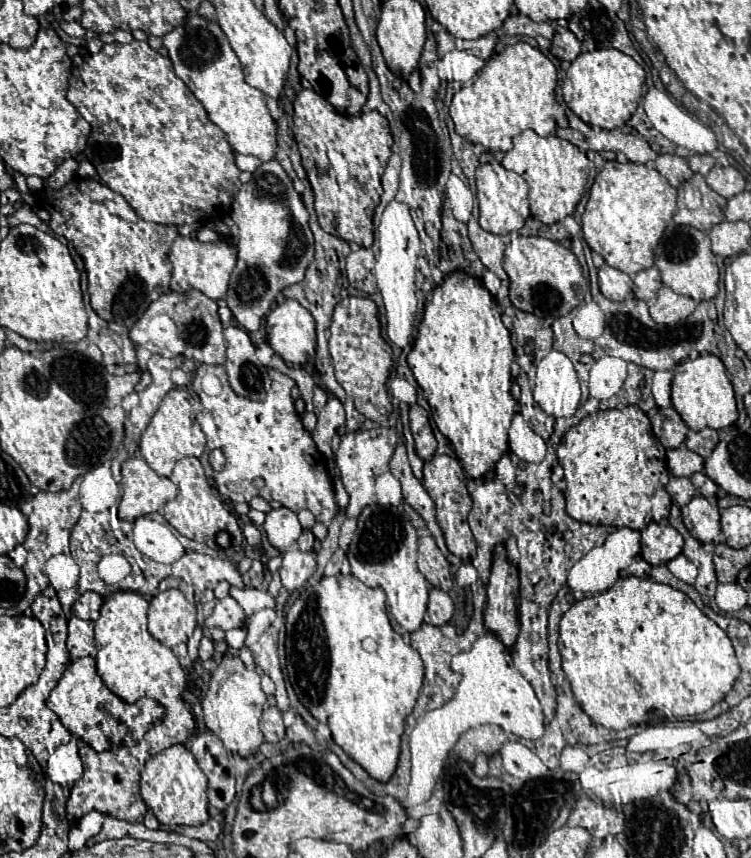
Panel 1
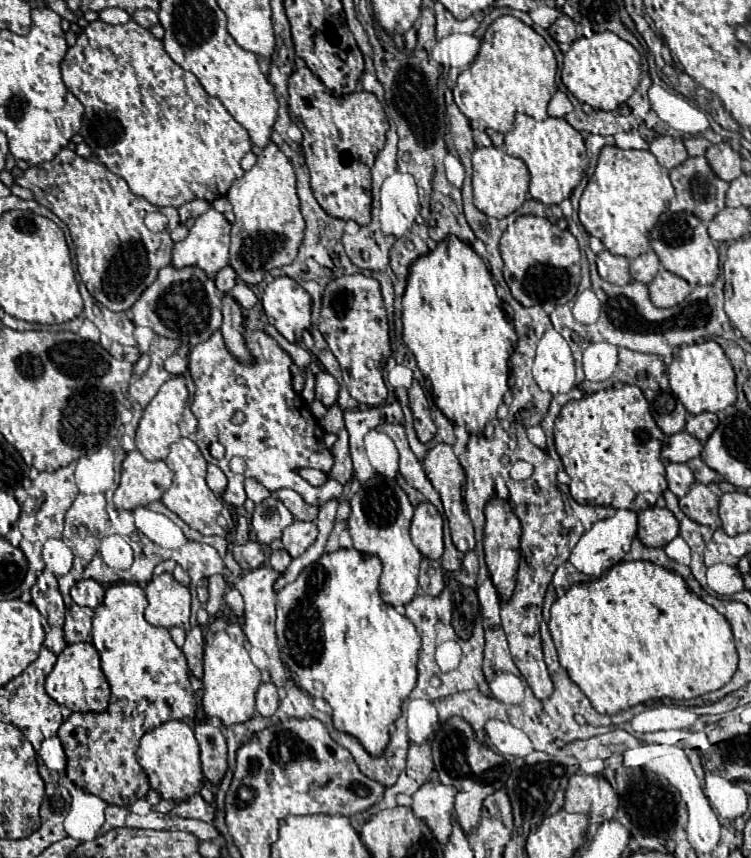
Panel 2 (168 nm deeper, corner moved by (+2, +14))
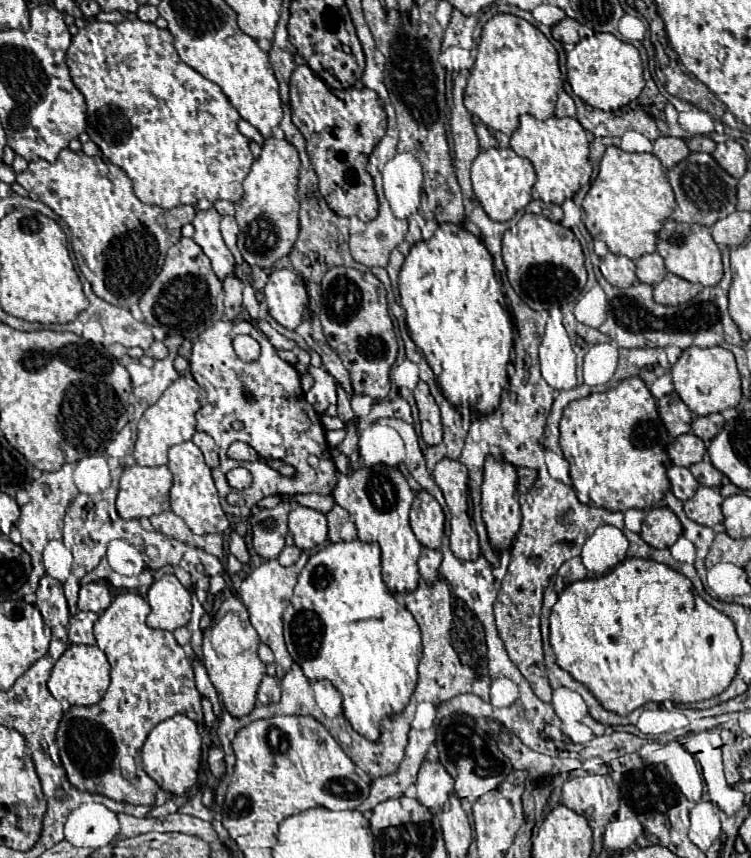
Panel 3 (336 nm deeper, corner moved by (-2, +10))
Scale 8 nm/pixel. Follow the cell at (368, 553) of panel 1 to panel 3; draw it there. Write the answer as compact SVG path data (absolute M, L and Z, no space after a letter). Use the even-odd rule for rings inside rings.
M373 466L359 468L347 476L337 474L337 486L333 492L335 504L345 508L351 514L351 520L357 526L357 538L361 542L377 542L381 548L383 564L383 582L393 594L413 592L419 584L419 552L421 544L417 542L409 526L409 510L413 502L413 492L397 468Z

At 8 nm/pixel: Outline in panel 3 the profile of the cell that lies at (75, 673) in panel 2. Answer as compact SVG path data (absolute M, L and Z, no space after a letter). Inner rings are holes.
M71 644L65 650L65 654L55 662L49 678L49 692L57 700L67 700L73 706L97 704L105 696L107 688L109 688L109 662L97 646Z

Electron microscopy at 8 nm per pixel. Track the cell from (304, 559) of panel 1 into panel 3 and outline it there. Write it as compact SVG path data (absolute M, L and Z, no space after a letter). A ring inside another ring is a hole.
M293 506L289 512L289 532L299 550L311 550L327 540L327 518L311 508Z

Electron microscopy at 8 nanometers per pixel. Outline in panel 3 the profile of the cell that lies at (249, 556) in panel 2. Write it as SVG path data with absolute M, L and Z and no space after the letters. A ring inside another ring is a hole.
M231 532L231 538L229 538L229 552L231 552L241 564L249 564L249 560L251 560L249 550L247 550L247 544L245 544L245 540L243 540L237 532Z

